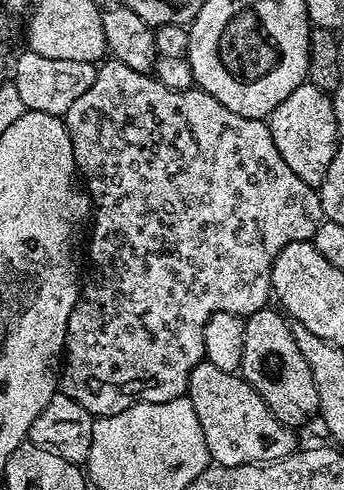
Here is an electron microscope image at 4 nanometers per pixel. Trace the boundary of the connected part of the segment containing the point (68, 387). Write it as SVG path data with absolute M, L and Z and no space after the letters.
M114 59L104 60L96 68L93 87L89 87L89 91L85 91L85 95L81 95L81 99L77 99L77 103L73 103L73 107L69 107L69 111L65 114L65 120L67 130L69 131L69 139L73 143L75 168L78 176L81 178L82 184L85 186L87 196L91 198L93 206L93 220L89 225L89 233L91 229L91 242L87 245L87 253L91 256L91 265L95 268L95 273L91 273L88 277L85 277L79 290L77 303L69 315L65 356L61 362L61 391L65 395L69 395L69 399L73 399L73 403L81 403L81 407L85 407L85 411L89 411L94 418L117 415L118 412L125 411L135 404L165 403L166 401L172 401L173 399L182 397L187 392L189 375L197 367L197 363L201 363L205 359L203 356L203 352L205 351L205 335L203 334L205 323L209 323L209 319L214 313L220 313L221 311L229 311L233 315L246 319L249 314L256 313L259 309L268 308L269 302L273 297L271 292L271 272L273 271L273 262L277 259L277 255L289 243L293 243L294 241L311 241L315 236L320 221L324 220L323 208L319 202L319 194L312 186L305 183L305 179L301 179L295 174L293 167L289 167L289 163L285 163L285 159L281 159L281 151L277 151L277 143L273 143L271 126L266 120L258 117L246 117L245 115L233 115L233 111L229 111L229 107L217 103L217 99L213 99L213 95L209 95L201 88L171 89L163 84L158 76L152 75L150 72L142 73L141 71L133 71L133 67L125 67L125 63Z

